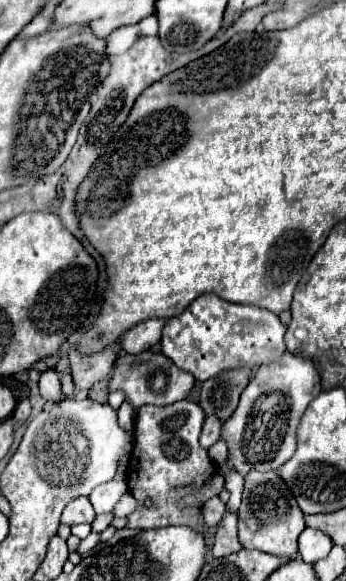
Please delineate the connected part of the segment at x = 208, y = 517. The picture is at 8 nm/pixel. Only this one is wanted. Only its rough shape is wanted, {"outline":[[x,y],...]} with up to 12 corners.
{"outline":[[209,499],[203,507],[203,521],[215,529],[225,513],[221,499]]}

